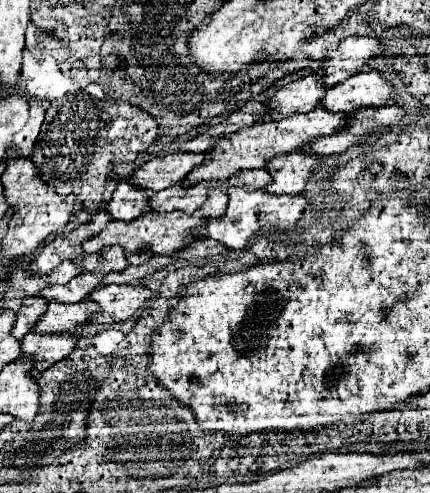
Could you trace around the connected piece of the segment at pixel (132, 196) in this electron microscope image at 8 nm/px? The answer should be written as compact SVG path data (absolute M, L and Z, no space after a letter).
M121 181L115 187L113 197L107 203L105 211L111 215L111 219L119 219L119 221L129 223L129 221L137 219L139 215L151 211L145 193L147 193L147 189L139 189L127 181Z

